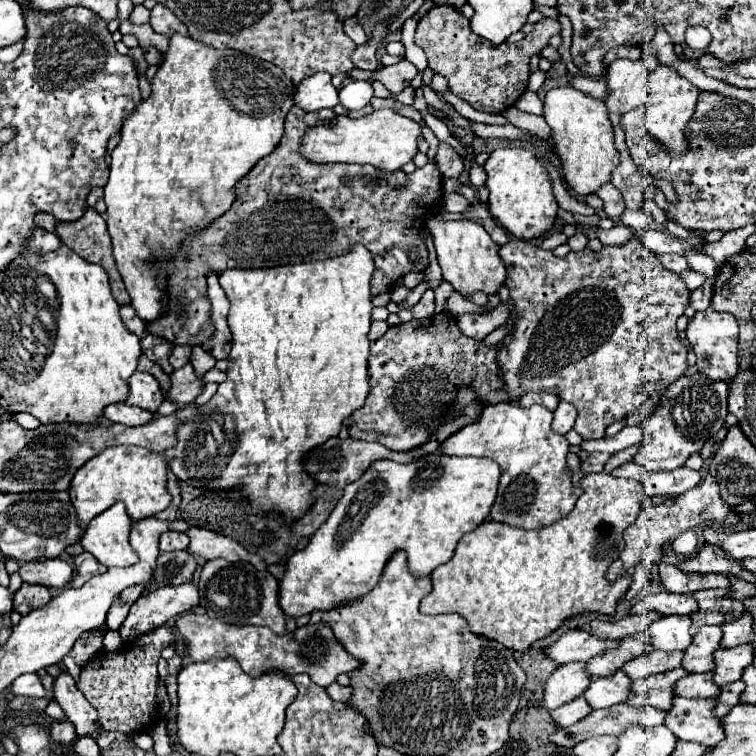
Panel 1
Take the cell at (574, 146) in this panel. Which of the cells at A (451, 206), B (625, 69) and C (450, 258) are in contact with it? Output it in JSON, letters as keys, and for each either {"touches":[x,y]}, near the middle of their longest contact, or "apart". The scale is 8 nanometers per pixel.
{"A":"apart","B":{"touches":[608,113]},"C":"apart"}

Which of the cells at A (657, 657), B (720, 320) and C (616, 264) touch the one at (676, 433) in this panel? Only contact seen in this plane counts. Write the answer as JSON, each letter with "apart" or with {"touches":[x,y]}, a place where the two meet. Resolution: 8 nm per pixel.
{"A":"apart","B":{"touches":[711,379]},"C":{"touches":[666,389]}}

